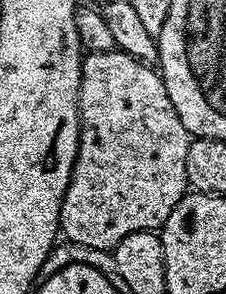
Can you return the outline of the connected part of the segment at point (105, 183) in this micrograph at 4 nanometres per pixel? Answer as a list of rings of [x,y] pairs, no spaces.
[[[121,49],[109,52],[88,53],[83,59],[81,68],[81,84],[79,85],[79,151],[73,164],[73,172],[69,180],[69,188],[62,194],[63,203],[59,213],[59,228],[62,237],[76,242],[79,246],[88,246],[91,250],[114,251],[115,246],[125,240],[133,232],[142,230],[158,231],[169,220],[169,212],[188,193],[187,173],[185,172],[185,156],[189,152],[193,138],[187,133],[185,124],[181,124],[181,116],[173,108],[173,100],[169,100],[169,92],[163,83],[163,75],[154,65],[137,60]]]

